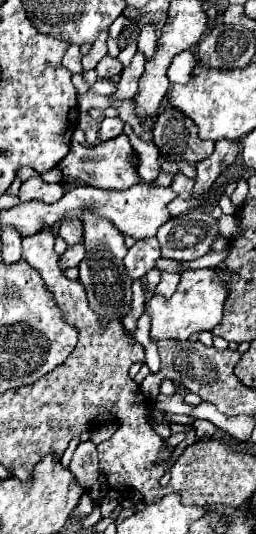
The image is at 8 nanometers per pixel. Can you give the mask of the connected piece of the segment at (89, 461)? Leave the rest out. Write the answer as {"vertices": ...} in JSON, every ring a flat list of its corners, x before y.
{"vertices":[[87,440,87,442,81,442,71,458,71,464,69,464,69,470,71,474,75,476,77,484,83,486,87,492,91,490,91,486,97,482,99,478,99,458,97,458,97,446]]}

